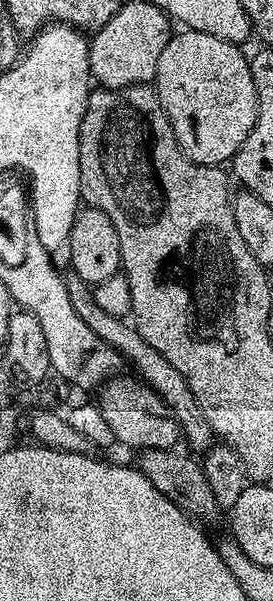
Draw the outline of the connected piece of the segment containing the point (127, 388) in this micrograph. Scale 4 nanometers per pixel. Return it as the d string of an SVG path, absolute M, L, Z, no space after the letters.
M116 375L109 381L104 381L97 390L97 404L101 415L112 429L116 442L121 446L128 445L134 451L144 449L170 449L176 448L175 444L180 444L181 434L177 419L171 414L157 394L142 381L134 379L132 376L123 377Z

